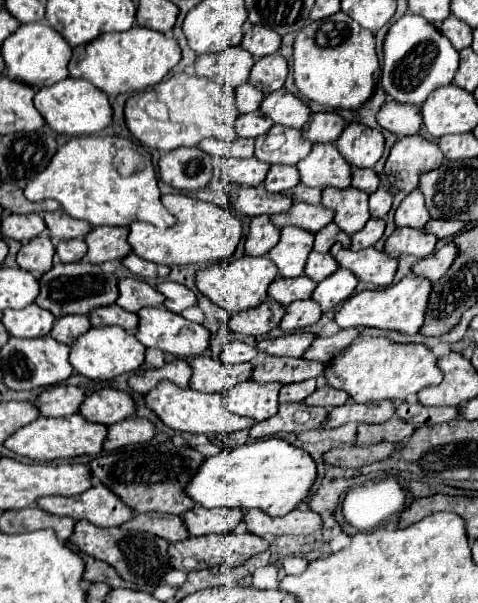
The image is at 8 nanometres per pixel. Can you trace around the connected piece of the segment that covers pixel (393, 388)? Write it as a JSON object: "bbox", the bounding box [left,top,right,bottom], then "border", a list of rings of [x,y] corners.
{"bbox":[326,336,444,402],"border":[[[386,336],[362,340],[356,338],[346,350],[342,350],[332,364],[328,364],[326,380],[332,388],[346,390],[354,402],[374,400],[404,400],[408,394],[420,392],[424,386],[438,384],[444,374],[438,368],[438,358],[424,344],[398,344]]]}

